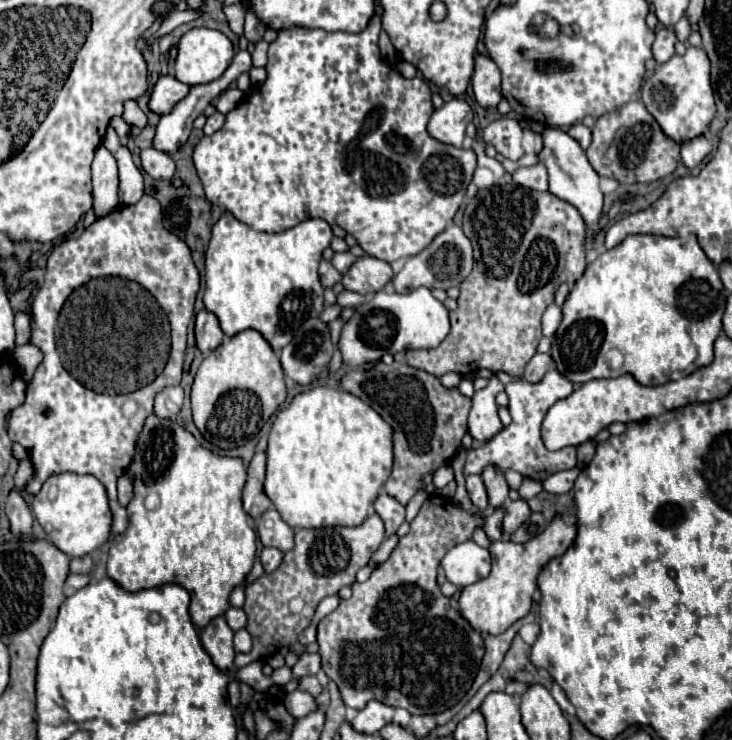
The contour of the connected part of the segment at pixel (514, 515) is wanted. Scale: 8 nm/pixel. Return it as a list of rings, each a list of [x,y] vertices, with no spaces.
[[[508,500],[504,508],[504,536],[508,538],[516,528],[520,528],[530,518],[530,514],[532,510],[526,500]]]

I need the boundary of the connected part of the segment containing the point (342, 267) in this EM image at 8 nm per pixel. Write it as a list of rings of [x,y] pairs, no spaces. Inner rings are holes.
[[[340,252],[340,254],[334,254],[332,264],[334,264],[334,268],[336,268],[340,274],[346,274],[348,268],[354,264],[354,260],[356,260],[356,256],[352,256],[350,252]]]

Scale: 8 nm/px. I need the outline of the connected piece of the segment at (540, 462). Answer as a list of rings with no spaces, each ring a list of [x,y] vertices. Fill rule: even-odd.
[[[548,370],[544,374],[544,378],[536,384],[520,380],[520,382],[510,382],[506,384],[506,394],[510,398],[510,416],[512,422],[508,426],[504,426],[496,436],[492,436],[490,440],[486,440],[480,448],[474,448],[468,452],[468,460],[464,466],[464,474],[482,474],[482,470],[486,466],[496,466],[502,472],[512,468],[518,474],[522,474],[524,478],[532,478],[532,480],[546,480],[548,476],[562,472],[562,470],[570,470],[576,466],[576,448],[562,448],[558,452],[550,452],[546,450],[542,438],[540,438],[540,426],[542,420],[546,416],[546,410],[560,398],[570,396],[574,390],[574,384],[564,378],[558,370]]]

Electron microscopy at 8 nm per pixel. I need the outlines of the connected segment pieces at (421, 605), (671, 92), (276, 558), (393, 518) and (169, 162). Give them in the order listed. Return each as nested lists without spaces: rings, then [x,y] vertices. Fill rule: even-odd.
[[[440,494],[430,496],[422,504],[418,516],[410,522],[410,532],[400,538],[400,544],[390,558],[374,568],[366,582],[354,582],[350,586],[352,596],[342,600],[330,616],[322,618],[318,624],[322,670],[336,682],[346,706],[360,710],[370,700],[378,700],[394,708],[406,708],[410,714],[438,714],[458,704],[470,690],[484,656],[484,638],[450,606],[448,598],[440,592],[436,574],[446,552],[452,546],[470,540],[474,528],[482,524],[482,514],[472,514]]]
[[[688,46],[682,56],[674,54],[668,62],[660,64],[656,72],[642,86],[642,102],[656,118],[662,132],[676,142],[688,142],[708,130],[716,114],[714,94],[710,86],[710,62],[702,48]]]
[[[264,548],[260,554],[260,562],[264,566],[264,572],[274,572],[282,562],[282,552],[278,548]]]
[[[380,492],[380,496],[374,502],[374,510],[386,526],[386,536],[392,536],[404,522],[404,506],[386,492]]]
[[[142,150],[142,168],[154,178],[154,180],[170,180],[174,176],[174,170],[176,170],[176,164],[174,160],[164,154],[164,152],[158,152],[158,150]]]

